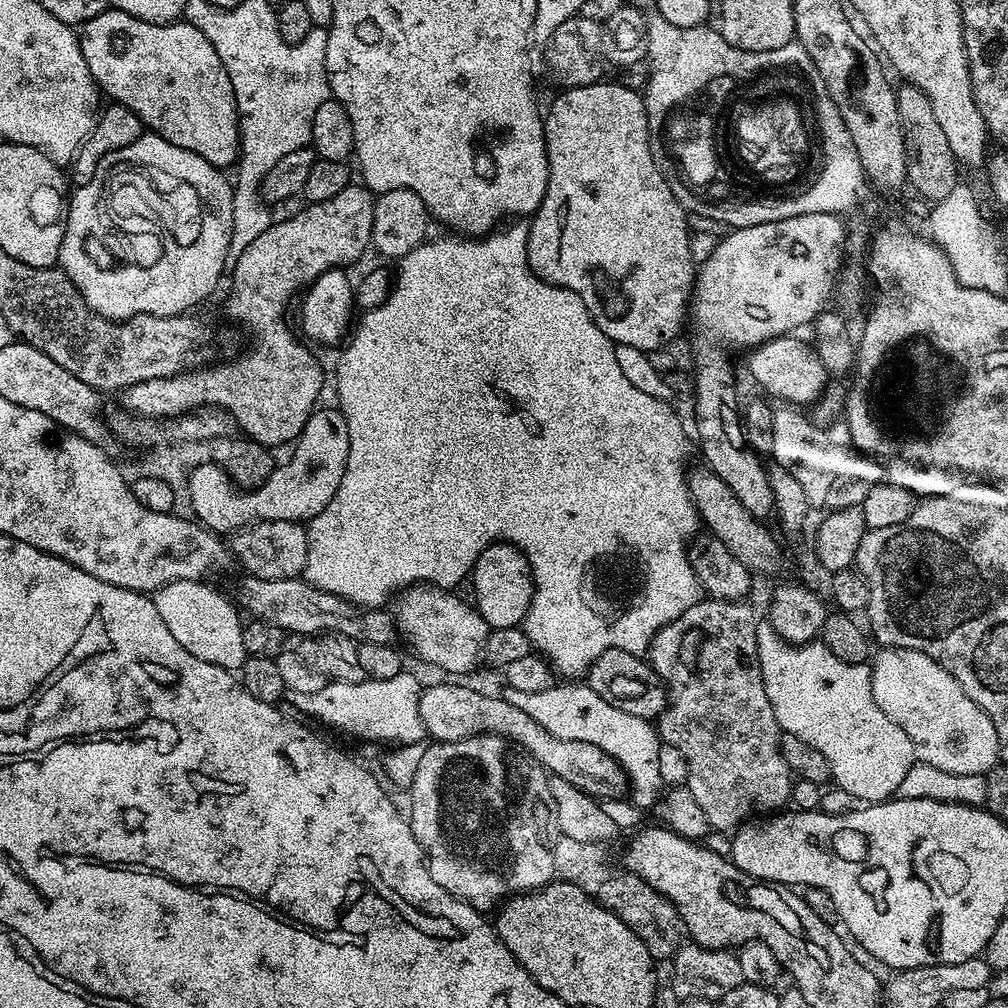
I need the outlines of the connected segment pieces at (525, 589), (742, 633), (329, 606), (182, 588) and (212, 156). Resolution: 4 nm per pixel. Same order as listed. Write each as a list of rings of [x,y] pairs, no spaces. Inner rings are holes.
[[[501,542],[482,549],[474,562],[470,575],[474,582],[474,594],[476,595],[474,607],[480,613],[480,617],[488,623],[489,629],[514,628],[523,625],[532,605],[536,583],[532,581],[532,568],[528,565],[528,559],[513,544]]]
[[[702,598],[667,624],[653,638],[646,653],[652,669],[668,690],[668,705],[658,717],[660,739],[670,746],[678,746],[678,750],[686,754],[687,787],[706,814],[712,830],[735,830],[761,814],[783,809],[783,804],[792,799],[794,773],[789,770],[786,758],[782,758],[782,733],[762,682],[757,623],[758,615],[744,600]]]
[[[245,575],[243,579],[244,581],[236,588],[235,603],[245,613],[248,611],[249,617],[270,622],[274,626],[283,628],[285,633],[316,636],[326,632],[337,632],[346,634],[351,640],[357,642],[374,642],[375,640],[392,642],[397,639],[396,621],[391,611],[380,608],[357,610],[349,600],[323,592],[321,588],[316,588],[303,578],[260,580],[256,576]]]
[[[202,580],[170,582],[151,593],[150,599],[162,617],[162,622],[166,622],[170,634],[174,634],[174,639],[186,646],[194,658],[202,658],[202,662],[210,662],[214,666],[239,670],[249,657],[242,642],[245,621],[240,620],[241,613],[237,605],[210,585]]]
[[[111,11],[87,20],[78,35],[82,58],[86,58],[86,66],[96,87],[109,101],[133,111],[149,133],[206,158],[206,162],[218,169],[228,170],[237,163],[240,155],[240,115],[236,113],[234,86],[230,86],[230,74],[226,74],[226,66],[222,66],[218,50],[210,46],[202,30],[187,22],[151,24],[125,12]]]

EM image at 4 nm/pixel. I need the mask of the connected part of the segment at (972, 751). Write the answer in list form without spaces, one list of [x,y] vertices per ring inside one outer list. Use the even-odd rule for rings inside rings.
[[[881,647],[879,651],[871,657],[870,667],[872,669],[872,693],[874,702],[889,716],[914,742],[916,747],[916,759],[919,763],[938,766],[938,770],[946,770],[950,774],[978,774],[984,776],[997,767],[1000,760],[1000,743],[998,734],[994,730],[994,722],[958,686],[958,682],[934,658],[922,654],[918,650],[909,648],[885,648]]]

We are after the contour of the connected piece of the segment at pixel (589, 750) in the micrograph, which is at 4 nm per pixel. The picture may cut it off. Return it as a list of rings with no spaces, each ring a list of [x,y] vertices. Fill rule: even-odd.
[[[464,682],[452,683],[456,684],[432,684],[420,694],[418,714],[422,718],[425,733],[432,736],[433,741],[465,740],[477,734],[504,736],[519,748],[526,749],[553,777],[560,777],[595,798],[625,795],[629,791],[629,779],[624,768],[598,746],[555,737],[534,722],[525,711],[504,700],[503,695],[487,696],[476,688],[460,684]]]

